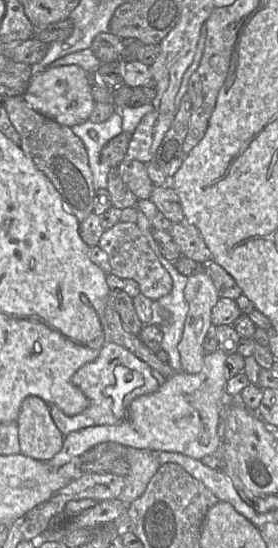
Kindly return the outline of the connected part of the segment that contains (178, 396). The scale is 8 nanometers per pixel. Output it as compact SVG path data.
M219 349L205 356L199 373L174 373L156 392L134 399L128 407L127 418L118 425L92 426L69 433L63 438L62 449L46 463L58 470L78 461L85 452L103 442L116 442L150 451L176 452L196 460L214 455L220 449L220 413L234 400L225 391L228 380L225 374L226 358L227 355Z

